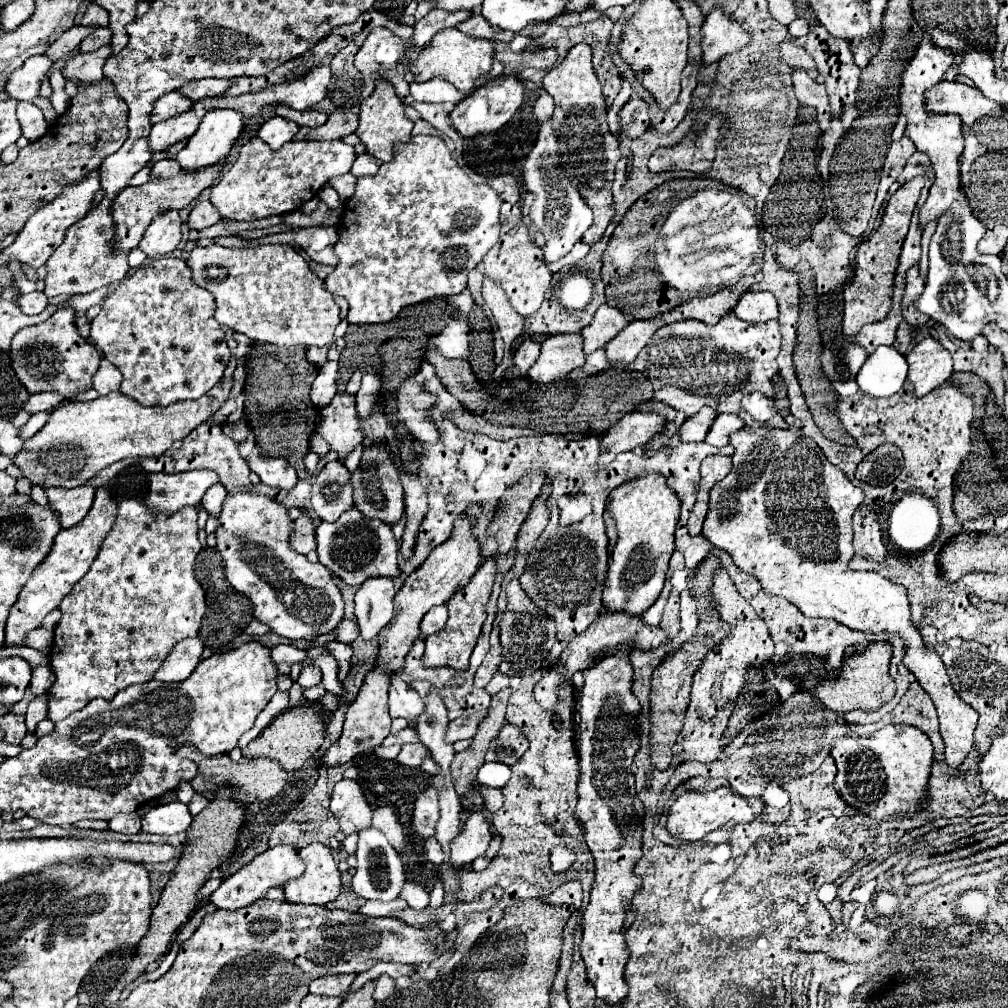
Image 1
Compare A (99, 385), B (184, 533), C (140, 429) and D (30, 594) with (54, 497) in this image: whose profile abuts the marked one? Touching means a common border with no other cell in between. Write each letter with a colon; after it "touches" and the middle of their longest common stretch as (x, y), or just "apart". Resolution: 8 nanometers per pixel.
A: apart
B: apart
C: touches (66, 487)
D: touches (84, 515)

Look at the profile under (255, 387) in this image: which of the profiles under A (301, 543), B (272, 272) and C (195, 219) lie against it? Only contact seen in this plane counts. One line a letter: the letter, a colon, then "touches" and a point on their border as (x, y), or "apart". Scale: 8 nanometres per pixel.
A: apart
B: touches (280, 346)
C: apart

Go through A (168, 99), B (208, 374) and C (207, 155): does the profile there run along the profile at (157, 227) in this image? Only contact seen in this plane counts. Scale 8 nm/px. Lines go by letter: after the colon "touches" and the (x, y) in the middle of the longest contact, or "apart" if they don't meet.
A: apart
B: touches (156, 256)
C: apart

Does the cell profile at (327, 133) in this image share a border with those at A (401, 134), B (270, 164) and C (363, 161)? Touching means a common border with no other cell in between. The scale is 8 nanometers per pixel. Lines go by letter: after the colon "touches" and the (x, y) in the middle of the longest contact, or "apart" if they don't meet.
A: touches (357, 122)
B: touches (317, 139)
C: apart

